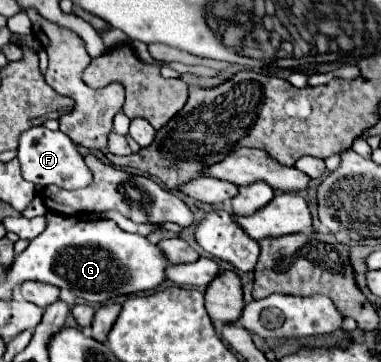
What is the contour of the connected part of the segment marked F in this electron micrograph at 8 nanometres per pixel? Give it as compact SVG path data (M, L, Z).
M32 126L20 136L18 146L18 160L22 164L24 180L36 186L50 186L56 184L66 190L80 190L92 182L92 172L86 166L82 154L78 152L76 144L60 130L48 130L46 126Z

